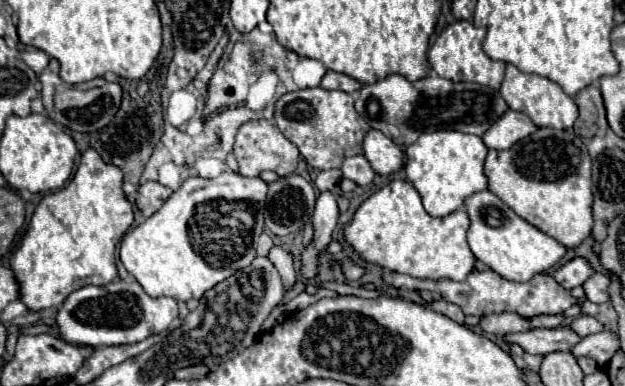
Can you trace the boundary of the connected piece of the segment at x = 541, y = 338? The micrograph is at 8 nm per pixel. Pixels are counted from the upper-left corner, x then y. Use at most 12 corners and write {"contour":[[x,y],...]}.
{"contour":[[568,329],[510,333],[504,341],[526,353],[570,351],[580,337]]}

